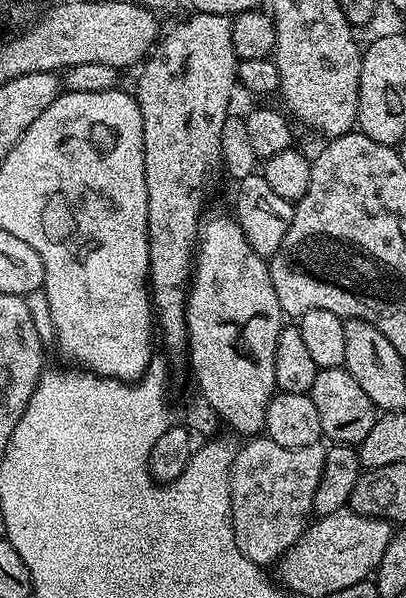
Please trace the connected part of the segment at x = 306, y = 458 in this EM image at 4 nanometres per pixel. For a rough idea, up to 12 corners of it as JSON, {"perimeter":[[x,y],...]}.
{"perimeter":[[323,443],[236,449],[238,550],[275,565],[303,535]]}

